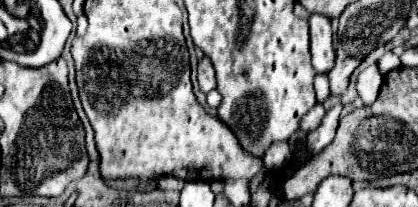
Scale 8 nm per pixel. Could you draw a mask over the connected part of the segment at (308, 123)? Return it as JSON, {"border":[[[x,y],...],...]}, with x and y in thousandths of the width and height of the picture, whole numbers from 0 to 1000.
{"border":[[[756,502],[756,522],[751,522],[746,541],[737,541],[737,551],[722,570],[722,599],[718,599],[718,618],[722,618],[722,628],[732,628],[732,638],[746,638],[746,628],[756,628],[756,618],[766,609],[766,589],[770,589],[775,551],[780,551],[775,512],[770,512],[770,502]]]}

